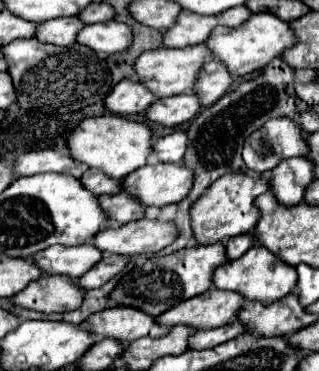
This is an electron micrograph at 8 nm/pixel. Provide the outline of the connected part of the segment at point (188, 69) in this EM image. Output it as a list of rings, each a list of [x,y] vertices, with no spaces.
[[[199,44],[199,46],[187,46],[181,50],[169,50],[169,48],[157,48],[143,52],[135,64],[133,70],[137,74],[137,82],[141,82],[149,92],[153,92],[157,98],[167,98],[167,96],[177,96],[177,94],[187,94],[193,88],[193,80],[197,80],[197,68],[201,68],[201,62],[205,62],[209,56],[209,50]]]

